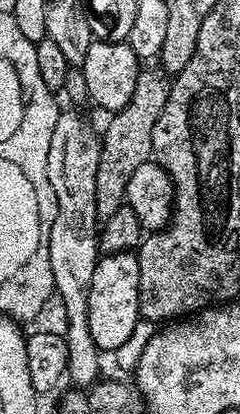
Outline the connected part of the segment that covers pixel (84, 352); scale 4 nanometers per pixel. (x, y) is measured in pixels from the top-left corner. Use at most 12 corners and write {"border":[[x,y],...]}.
{"border":[[58,111],[47,150],[49,257],[65,307],[68,379],[96,384],[89,295],[99,259],[101,138]]}

